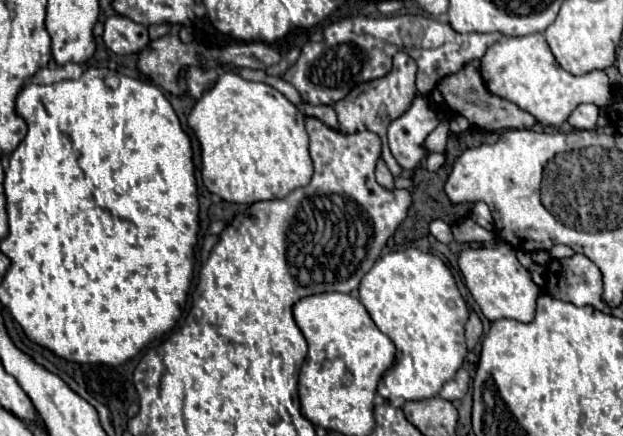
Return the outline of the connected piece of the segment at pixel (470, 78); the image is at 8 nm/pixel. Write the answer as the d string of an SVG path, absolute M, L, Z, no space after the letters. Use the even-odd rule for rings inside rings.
M465 65L461 71L441 79L437 89L443 93L443 97L445 97L451 111L455 111L459 115L465 115L471 125L477 125L481 129L487 129L487 131L529 129L531 125L535 125L535 119L529 113L517 109L517 105L513 105L511 101L489 93L487 87L485 87L483 77L481 77L481 73L479 73L479 69L475 65Z

